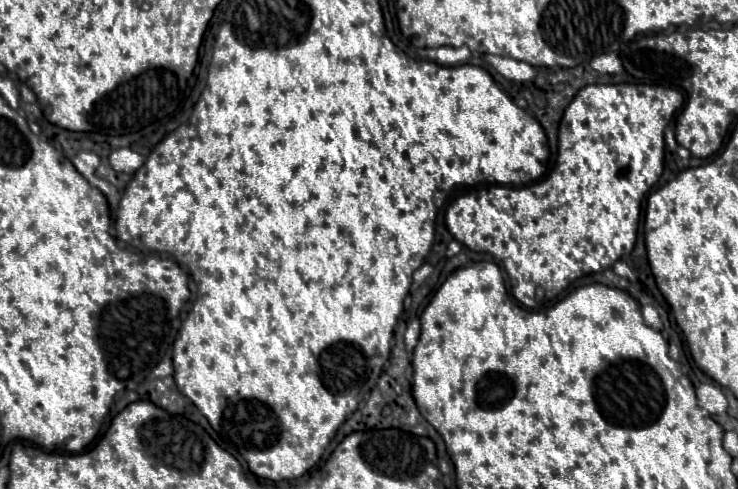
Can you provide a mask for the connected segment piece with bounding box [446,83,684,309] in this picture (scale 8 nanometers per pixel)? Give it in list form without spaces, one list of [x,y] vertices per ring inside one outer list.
[[[586,85],[560,121],[558,159],[552,173],[532,185],[488,185],[458,197],[446,211],[448,231],[468,249],[492,253],[504,263],[512,281],[512,295],[524,307],[554,301],[578,277],[610,269],[634,249],[642,201],[664,169],[664,129],[682,109],[682,103],[680,91],[662,85]]]

